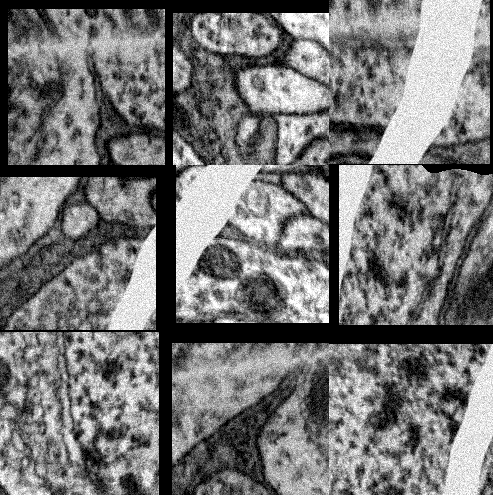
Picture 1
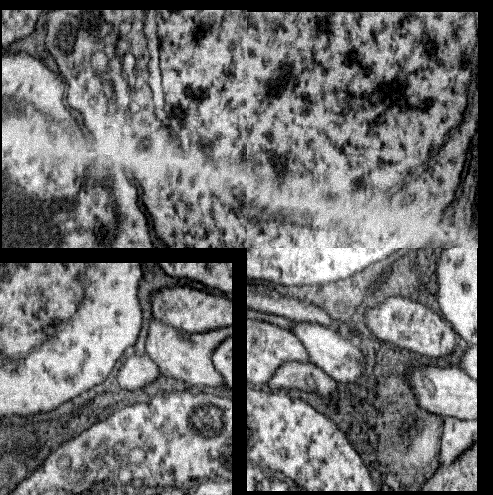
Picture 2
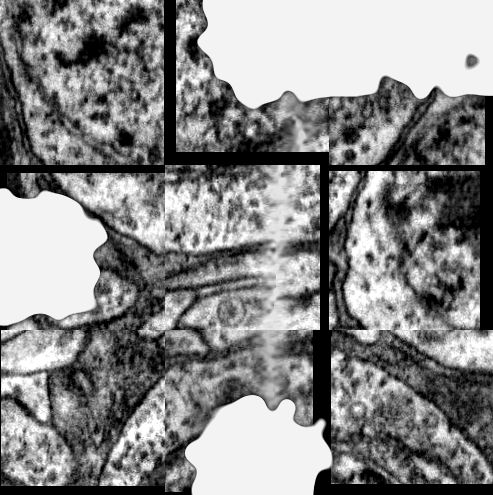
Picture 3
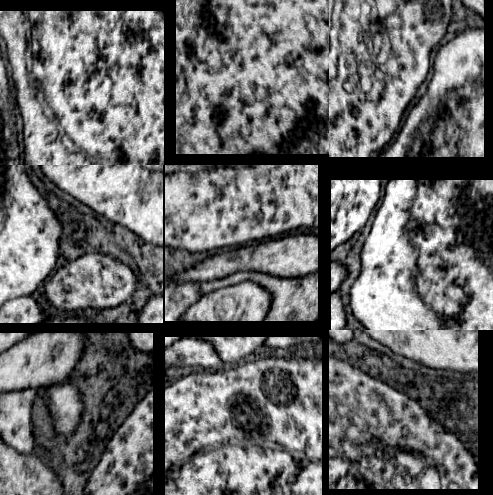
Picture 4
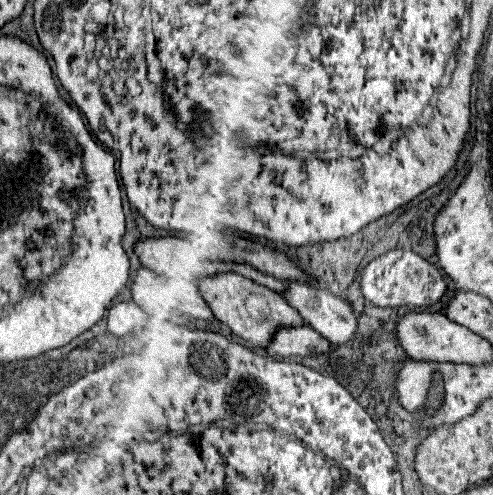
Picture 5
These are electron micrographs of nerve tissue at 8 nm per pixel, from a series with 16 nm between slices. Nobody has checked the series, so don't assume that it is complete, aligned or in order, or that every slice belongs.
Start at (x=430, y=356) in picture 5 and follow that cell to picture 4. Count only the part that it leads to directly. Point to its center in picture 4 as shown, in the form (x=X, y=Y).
(x=42, y=358)

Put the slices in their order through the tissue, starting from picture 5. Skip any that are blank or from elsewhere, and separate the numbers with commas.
5, 4, 1, 3, 2

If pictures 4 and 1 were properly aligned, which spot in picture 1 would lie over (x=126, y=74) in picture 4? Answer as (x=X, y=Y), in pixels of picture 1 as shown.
(x=351, y=284)

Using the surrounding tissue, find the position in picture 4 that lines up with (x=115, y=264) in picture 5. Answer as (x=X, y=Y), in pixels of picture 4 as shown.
(x=366, y=292)

